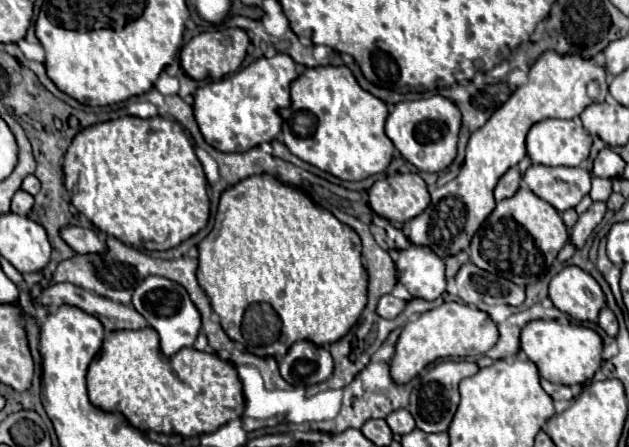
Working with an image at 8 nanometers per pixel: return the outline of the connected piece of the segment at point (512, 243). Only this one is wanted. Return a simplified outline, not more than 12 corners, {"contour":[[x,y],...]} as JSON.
{"contour":[[528,188],[496,204],[470,260],[522,286],[568,240],[558,210]]}

